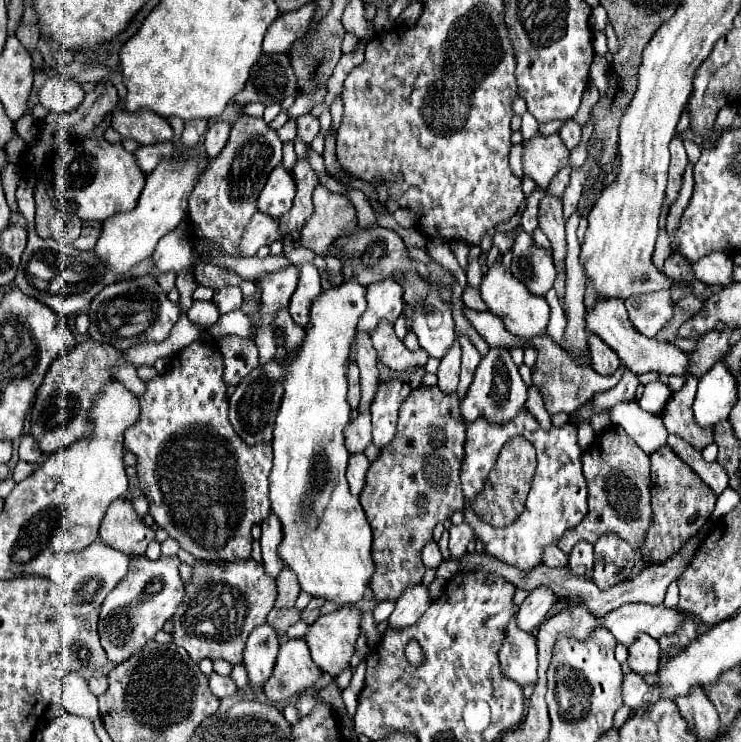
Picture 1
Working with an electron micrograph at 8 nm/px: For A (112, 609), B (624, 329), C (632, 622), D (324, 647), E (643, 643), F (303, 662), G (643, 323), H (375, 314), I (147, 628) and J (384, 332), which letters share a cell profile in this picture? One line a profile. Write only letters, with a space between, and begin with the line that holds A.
A I
B
C
D
E
F
G
H
J

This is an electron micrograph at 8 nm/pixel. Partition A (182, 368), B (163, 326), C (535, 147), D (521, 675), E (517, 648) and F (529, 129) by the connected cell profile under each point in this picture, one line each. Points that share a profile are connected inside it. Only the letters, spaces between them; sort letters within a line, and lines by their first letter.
A
B
C
D E
F

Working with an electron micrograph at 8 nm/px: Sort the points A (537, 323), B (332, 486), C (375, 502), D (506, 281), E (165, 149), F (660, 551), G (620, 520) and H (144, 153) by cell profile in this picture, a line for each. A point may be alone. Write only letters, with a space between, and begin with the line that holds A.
A D
B
C
E H
F
G

